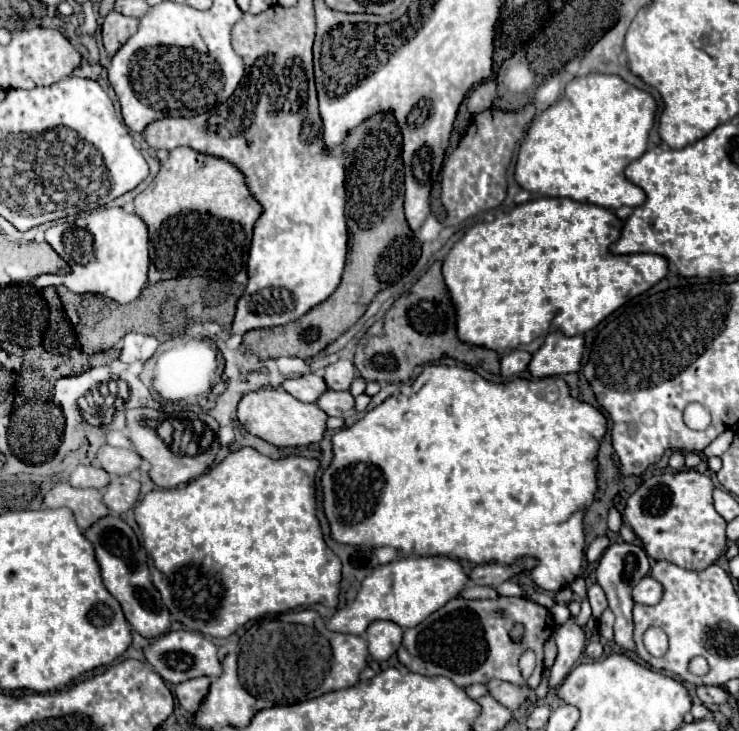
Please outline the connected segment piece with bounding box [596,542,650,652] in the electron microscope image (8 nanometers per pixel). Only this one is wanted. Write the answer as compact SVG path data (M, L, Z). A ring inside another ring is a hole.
M620 542L620 544L612 544L606 548L606 552L602 554L598 568L596 568L596 578L598 584L604 588L606 596L608 596L608 604L612 608L612 612L616 614L616 624L614 624L614 640L618 646L622 646L624 650L634 652L636 650L636 642L634 642L634 624L632 624L632 596L630 590L634 588L634 584L638 584L638 580L642 580L646 574L650 572L650 560L648 554L644 552L642 546L636 544L628 544L628 542Z

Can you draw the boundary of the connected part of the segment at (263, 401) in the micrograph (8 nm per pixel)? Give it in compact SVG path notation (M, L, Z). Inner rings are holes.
M262 388L262 390L244 394L236 414L240 424L246 428L246 432L278 448L286 448L286 446L296 448L296 446L308 446L308 444L320 442L328 420L326 412L322 412L316 404L304 404L282 388Z

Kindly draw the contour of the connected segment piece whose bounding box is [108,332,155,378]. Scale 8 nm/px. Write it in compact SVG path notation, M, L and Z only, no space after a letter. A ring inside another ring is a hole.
M130 332L126 334L122 340L122 350L117 360L112 361L110 368L114 374L121 375L126 374L130 367L135 367L136 363L146 361L152 351L155 351L153 347L153 336L136 334L136 332Z

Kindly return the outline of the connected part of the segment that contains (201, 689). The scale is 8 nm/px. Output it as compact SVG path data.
M206 676L204 678L192 678L192 680L176 684L174 690L176 690L176 698L178 698L180 706L188 712L198 710L202 698L208 692L208 686L210 686L210 678L206 678Z

